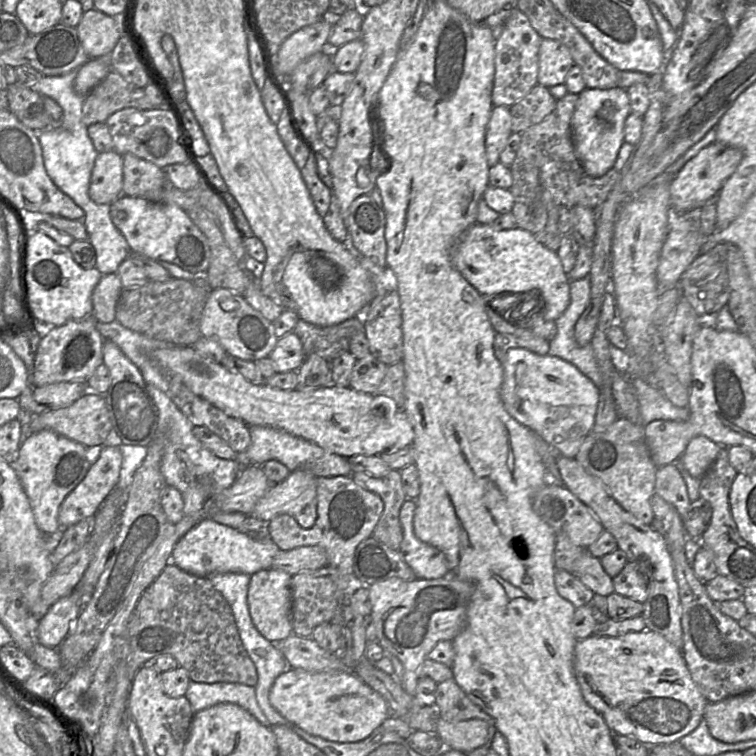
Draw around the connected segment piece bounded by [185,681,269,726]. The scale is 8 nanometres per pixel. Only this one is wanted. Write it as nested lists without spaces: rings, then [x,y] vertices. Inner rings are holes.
[[[190,681],[185,696],[194,713],[219,703],[233,703],[246,709],[261,724],[269,726],[268,719],[257,703],[255,686],[231,682]]]

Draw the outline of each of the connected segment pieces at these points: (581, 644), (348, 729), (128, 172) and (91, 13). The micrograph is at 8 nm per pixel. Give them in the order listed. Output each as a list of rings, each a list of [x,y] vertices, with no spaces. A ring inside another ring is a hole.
[[[651,630],[619,637],[593,634],[577,640],[574,672],[585,701],[603,717],[614,735],[631,736],[649,747],[668,744],[690,734],[704,719],[708,701],[693,681],[682,651]]]
[[[291,668],[276,678],[269,701],[284,718],[307,733],[340,743],[365,739],[390,717],[382,695],[349,670],[308,672]]]
[[[131,153],[122,155],[122,195],[143,197],[145,193],[162,189],[167,184],[163,169]]]
[[[95,8],[83,13],[80,22],[76,26],[76,31],[89,59],[110,54],[122,36],[119,17],[109,16]]]

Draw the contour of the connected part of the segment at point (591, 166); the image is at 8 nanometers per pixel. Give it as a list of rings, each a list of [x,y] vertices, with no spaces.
[[[585,88],[579,94],[571,120],[571,136],[576,155],[589,176],[601,177],[614,167],[619,149],[624,143],[625,120],[630,113],[626,89]]]

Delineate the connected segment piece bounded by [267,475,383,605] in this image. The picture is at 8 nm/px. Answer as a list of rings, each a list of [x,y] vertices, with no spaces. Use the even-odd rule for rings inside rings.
[[[352,476],[317,477],[317,518],[310,528],[303,528],[288,514],[277,515],[267,522],[271,540],[288,551],[303,546],[319,546],[327,555],[327,566],[335,568],[340,576],[337,588],[344,591],[345,605],[359,587],[354,575],[354,553],[360,542],[372,535],[383,511],[383,501],[375,493],[357,484]]]

